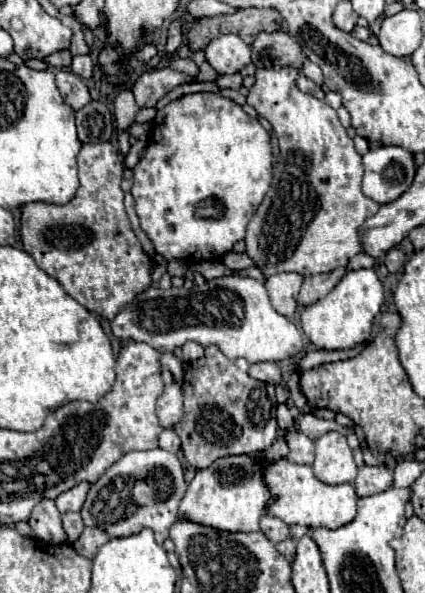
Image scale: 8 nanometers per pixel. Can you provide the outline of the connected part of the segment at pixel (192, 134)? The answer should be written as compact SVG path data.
M198 92L198 94L186 94L180 96L178 100L172 100L166 104L162 110L158 110L154 122L152 122L152 134L146 142L146 152L142 154L140 162L134 166L134 184L132 184L132 196L136 200L136 214L140 218L142 230L150 236L154 242L154 248L158 254L162 254L166 260L174 258L190 258L190 262L200 262L200 260L220 260L226 252L232 250L232 246L238 240L244 240L246 226L252 220L256 208L260 206L264 194L270 190L272 182L272 146L270 146L270 134L264 130L264 126L258 122L258 118L250 116L244 112L242 106L238 106L234 100L224 98L220 94L212 92Z

